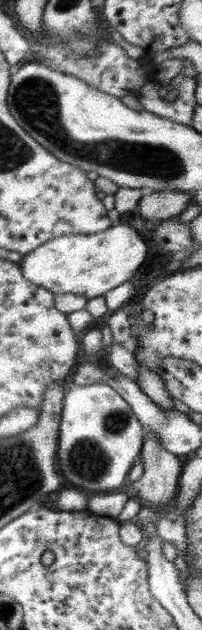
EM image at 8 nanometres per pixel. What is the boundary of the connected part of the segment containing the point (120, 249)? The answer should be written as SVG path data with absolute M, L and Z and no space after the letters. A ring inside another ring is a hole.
M118 224L101 233L59 236L26 253L19 262L23 276L35 285L55 293L76 293L93 299L129 282L147 257L147 243L129 227Z

